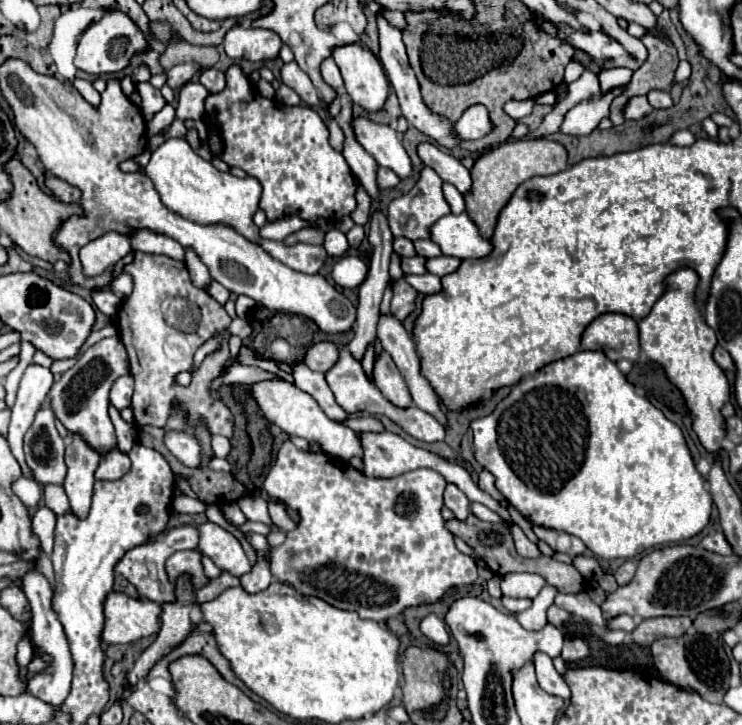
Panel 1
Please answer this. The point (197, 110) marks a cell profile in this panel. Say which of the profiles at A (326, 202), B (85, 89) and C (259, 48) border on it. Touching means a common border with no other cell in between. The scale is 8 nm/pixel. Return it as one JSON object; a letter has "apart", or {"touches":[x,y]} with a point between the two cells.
{"A":{"touches":[204,105]},"B":"apart","C":"apart"}

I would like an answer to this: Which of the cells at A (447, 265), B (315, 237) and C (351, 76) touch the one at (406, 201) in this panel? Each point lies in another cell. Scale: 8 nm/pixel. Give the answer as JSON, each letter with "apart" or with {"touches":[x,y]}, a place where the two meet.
{"A":"apart","B":"apart","C":"apart"}

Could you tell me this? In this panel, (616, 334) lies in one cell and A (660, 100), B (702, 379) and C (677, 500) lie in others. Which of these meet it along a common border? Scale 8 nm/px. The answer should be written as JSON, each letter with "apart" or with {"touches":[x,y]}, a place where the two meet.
{"A":"apart","B":{"touches":[638,337]},"C":{"touches":[599,351]}}

